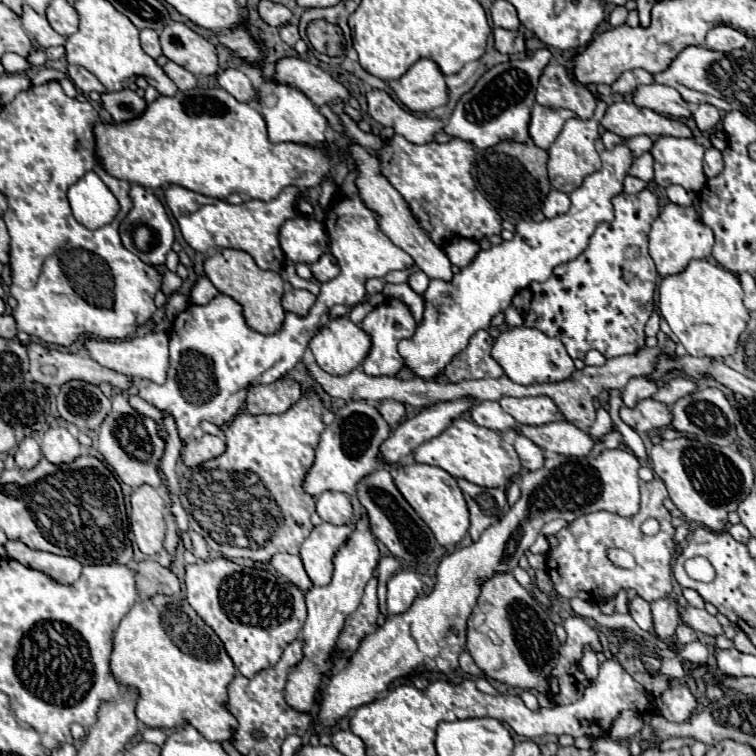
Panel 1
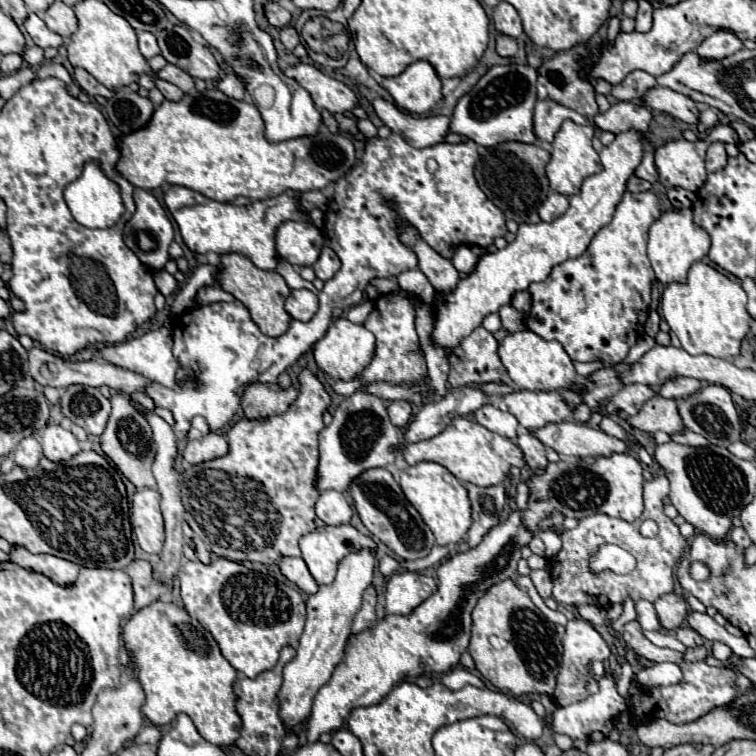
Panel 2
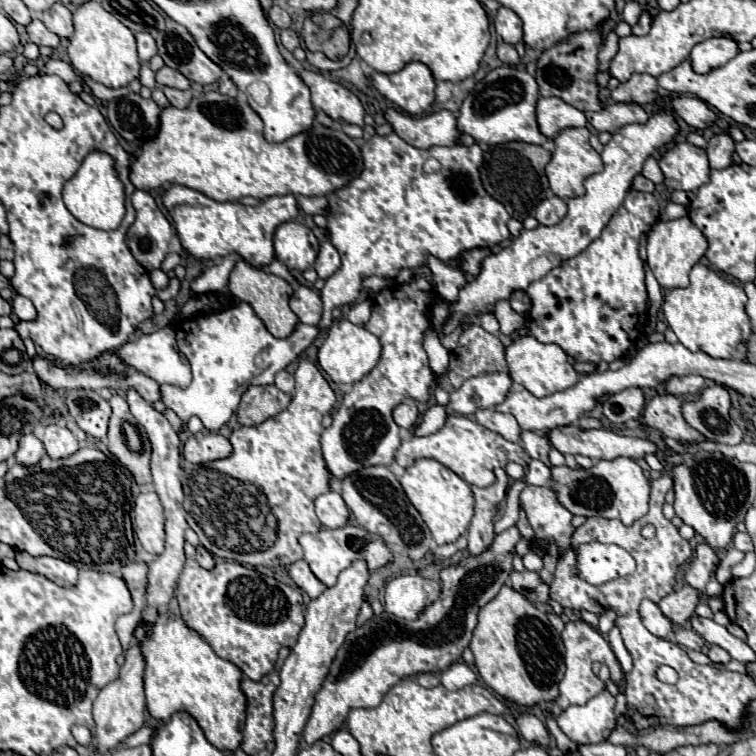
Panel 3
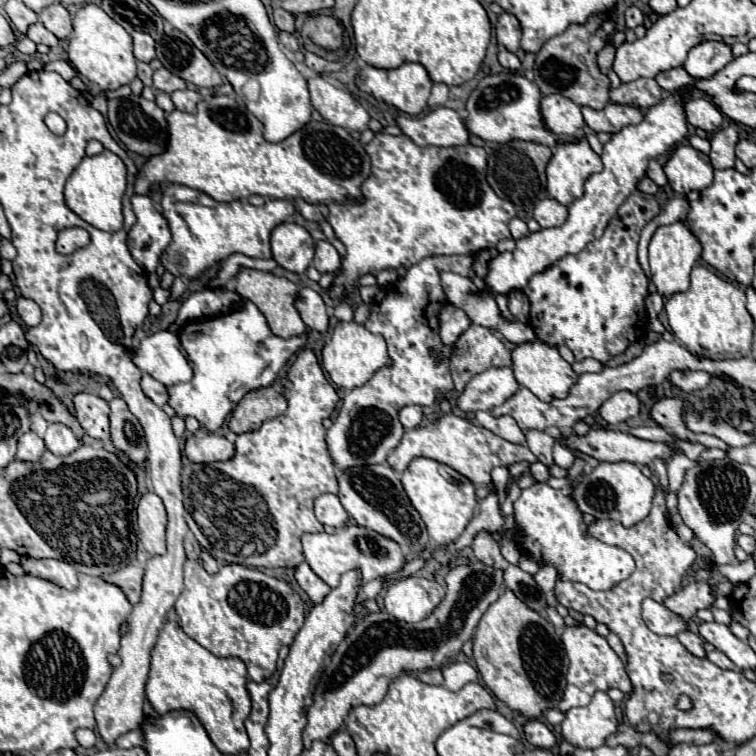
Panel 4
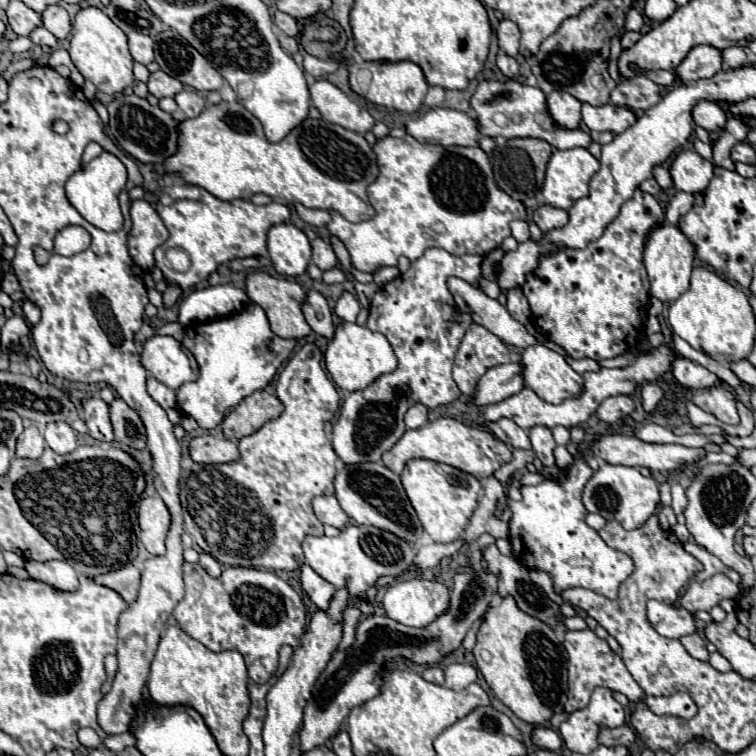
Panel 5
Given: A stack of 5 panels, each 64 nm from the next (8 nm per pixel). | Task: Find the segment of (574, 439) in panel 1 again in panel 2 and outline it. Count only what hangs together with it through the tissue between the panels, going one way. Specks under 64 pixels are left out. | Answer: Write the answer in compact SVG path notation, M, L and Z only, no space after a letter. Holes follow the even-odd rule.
M562 422L562 424L546 424L546 428L538 428L532 432L544 446L552 448L564 456L610 456L612 452L626 452L628 444L616 438L602 434L586 424Z

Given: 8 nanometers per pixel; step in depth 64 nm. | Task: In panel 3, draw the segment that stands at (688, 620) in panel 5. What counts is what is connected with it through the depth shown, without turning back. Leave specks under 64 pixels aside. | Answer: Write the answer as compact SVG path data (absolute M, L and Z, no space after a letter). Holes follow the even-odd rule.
M642 600L640 618L646 630L654 636L668 636L674 630L674 624L666 616L662 616L660 608L652 600Z

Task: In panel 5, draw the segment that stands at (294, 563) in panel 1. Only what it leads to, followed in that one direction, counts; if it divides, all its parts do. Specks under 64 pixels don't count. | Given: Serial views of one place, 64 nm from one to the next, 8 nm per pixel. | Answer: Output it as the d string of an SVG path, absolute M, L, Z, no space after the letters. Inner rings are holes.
M308 564L300 566L300 582L302 582L302 588L308 594L308 598L320 610L326 610L328 602L330 602L330 598L332 598L332 594L334 594L336 588L332 584L328 584L324 578L320 578Z

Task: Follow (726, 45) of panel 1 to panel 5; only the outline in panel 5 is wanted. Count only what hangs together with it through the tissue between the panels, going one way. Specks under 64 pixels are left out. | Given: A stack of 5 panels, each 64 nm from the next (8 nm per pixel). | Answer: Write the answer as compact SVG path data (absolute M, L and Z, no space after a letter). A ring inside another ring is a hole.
M698 46L688 52L686 60L682 60L682 64L674 72L678 74L680 82L692 84L702 78L714 76L714 72L720 72L722 68L724 68L724 60L722 60L722 52L718 52L718 48Z

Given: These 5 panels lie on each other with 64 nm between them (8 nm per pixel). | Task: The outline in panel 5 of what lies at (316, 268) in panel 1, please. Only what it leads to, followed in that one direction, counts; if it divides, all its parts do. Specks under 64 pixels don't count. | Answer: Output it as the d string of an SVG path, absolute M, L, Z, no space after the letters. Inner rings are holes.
M316 238L312 242L312 262L324 272L324 270L336 268L338 258L336 258L336 254L328 242L324 242L322 238Z

